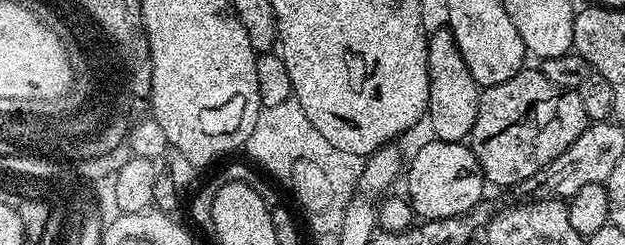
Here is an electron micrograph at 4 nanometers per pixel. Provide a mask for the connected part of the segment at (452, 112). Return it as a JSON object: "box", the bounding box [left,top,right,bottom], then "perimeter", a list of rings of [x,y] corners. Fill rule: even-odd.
{"box":[427,26,481,142],"perimeter":[[[445,26],[434,30],[428,36],[428,110],[427,116],[434,126],[437,140],[464,142],[474,130],[478,118],[481,87],[474,82],[474,74],[466,67],[466,58],[454,42],[451,28]]]}

